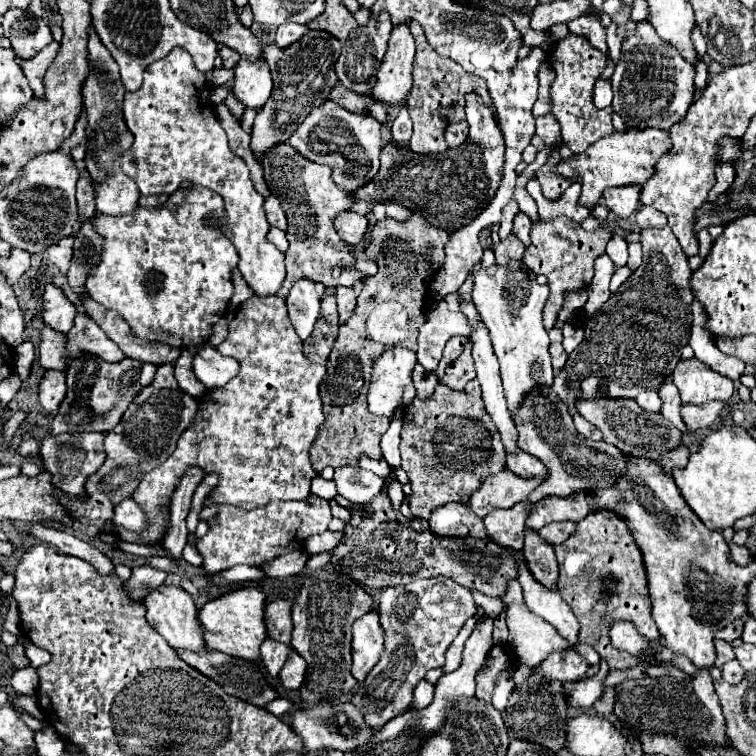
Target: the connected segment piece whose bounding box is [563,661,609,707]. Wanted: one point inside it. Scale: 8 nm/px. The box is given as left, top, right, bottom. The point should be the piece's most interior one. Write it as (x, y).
(584, 693)

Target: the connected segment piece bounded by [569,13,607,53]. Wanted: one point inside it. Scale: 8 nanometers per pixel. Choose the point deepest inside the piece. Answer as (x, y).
(589, 25)

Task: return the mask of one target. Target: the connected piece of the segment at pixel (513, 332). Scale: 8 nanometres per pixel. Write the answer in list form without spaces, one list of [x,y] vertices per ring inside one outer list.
[[[511,261],[507,267],[481,269],[475,265],[469,275],[475,277],[473,303],[489,329],[489,337],[495,349],[495,355],[501,363],[501,379],[505,387],[507,407],[515,417],[521,409],[525,397],[535,387],[551,387],[553,367],[549,355],[549,335],[543,325],[543,307],[549,299],[549,285],[535,283],[533,275],[525,265]]]

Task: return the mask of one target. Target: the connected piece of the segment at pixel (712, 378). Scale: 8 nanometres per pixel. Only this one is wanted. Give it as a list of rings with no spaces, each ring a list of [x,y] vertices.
[[[695,357],[677,363],[673,371],[673,383],[677,385],[683,403],[691,405],[703,405],[711,399],[727,401],[735,391],[729,377],[719,375]]]

